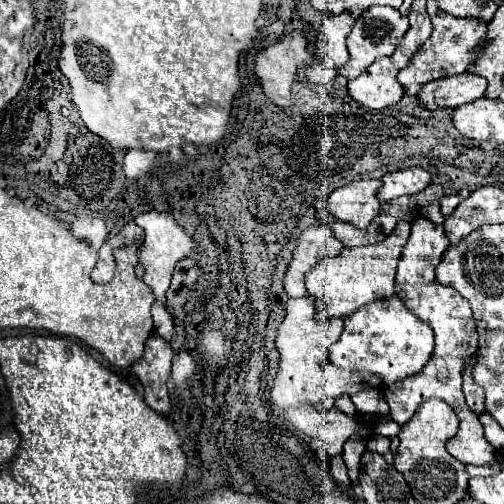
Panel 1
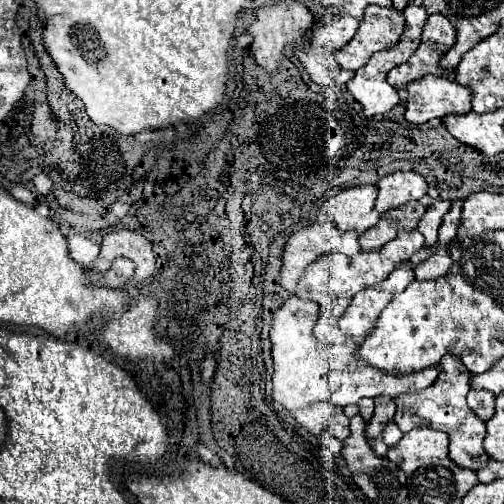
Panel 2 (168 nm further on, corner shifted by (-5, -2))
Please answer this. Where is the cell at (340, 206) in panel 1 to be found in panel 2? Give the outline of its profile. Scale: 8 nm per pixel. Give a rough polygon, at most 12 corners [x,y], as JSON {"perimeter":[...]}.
{"perimeter":[[375,185],[331,197],[323,213],[341,231],[363,233],[379,221]]}

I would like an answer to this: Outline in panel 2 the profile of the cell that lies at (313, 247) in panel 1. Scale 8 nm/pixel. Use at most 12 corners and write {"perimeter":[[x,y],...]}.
{"perimeter":[[319,207],[313,225],[285,245],[281,285],[295,293],[305,267],[327,253],[358,253]]}

